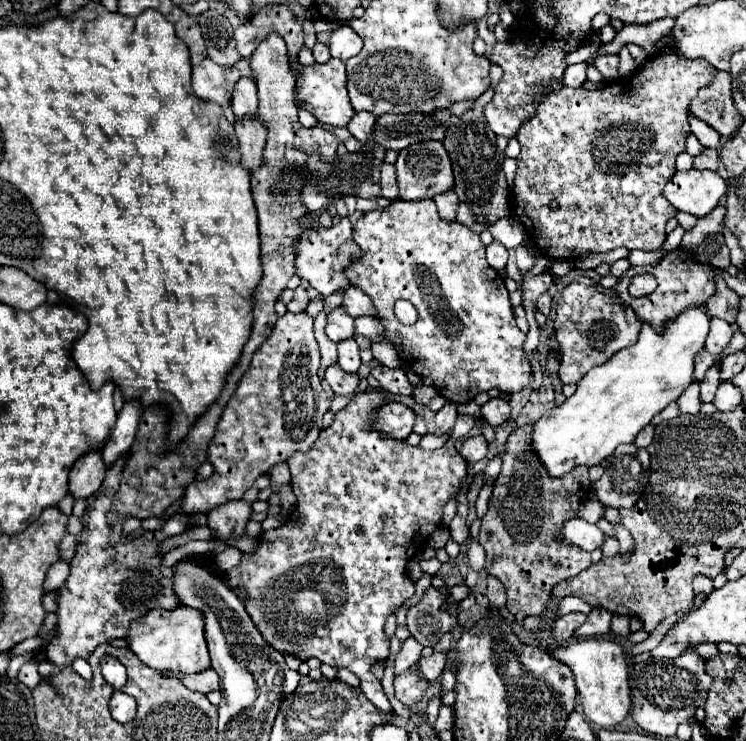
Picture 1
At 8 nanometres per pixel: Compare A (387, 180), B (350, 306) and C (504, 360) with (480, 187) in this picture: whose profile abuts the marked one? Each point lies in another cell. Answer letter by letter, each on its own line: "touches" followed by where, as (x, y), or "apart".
A: apart
B: apart
C: touches (465, 226)

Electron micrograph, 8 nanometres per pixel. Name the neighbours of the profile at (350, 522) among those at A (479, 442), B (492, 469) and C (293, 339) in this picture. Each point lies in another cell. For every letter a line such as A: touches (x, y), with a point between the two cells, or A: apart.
A: touches (464, 458)
B: apart
C: touches (306, 449)

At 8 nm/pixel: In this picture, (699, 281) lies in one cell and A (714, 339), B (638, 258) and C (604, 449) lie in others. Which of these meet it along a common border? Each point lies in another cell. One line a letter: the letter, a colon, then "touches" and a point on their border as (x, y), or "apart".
A: apart
B: touches (654, 261)
C: touches (670, 318)

